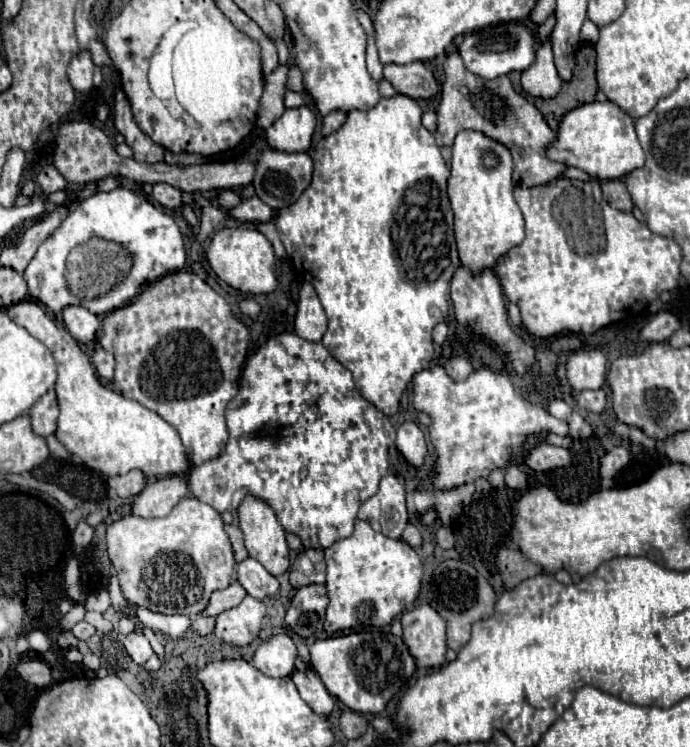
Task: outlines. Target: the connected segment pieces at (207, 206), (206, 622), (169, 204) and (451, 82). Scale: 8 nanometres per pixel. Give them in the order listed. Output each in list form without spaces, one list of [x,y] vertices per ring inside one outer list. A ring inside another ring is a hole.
[[[192,193],[192,199],[195,203],[202,205],[202,216],[200,221],[200,228],[197,234],[197,239],[200,242],[205,241],[211,232],[214,231],[214,227],[225,222],[227,218],[231,219],[227,212],[223,212],[220,207],[213,205],[208,200],[205,200],[200,194]],[[227,216],[227,218],[225,218]]]
[[[195,616],[193,618],[193,630],[199,634],[199,636],[207,636],[213,632],[213,626],[215,626],[215,618],[207,618],[207,616]]]
[[[155,184],[151,198],[155,202],[159,202],[167,210],[179,208],[183,204],[183,192],[177,190],[177,188],[173,188],[173,186],[169,186],[169,184]]]
[[[453,52],[447,62],[443,64],[445,70],[445,84],[443,84],[443,108],[441,102],[437,106],[437,130],[433,132],[437,146],[453,146],[455,136],[461,130],[477,130],[483,132],[487,138],[503,144],[509,148],[513,156],[513,184],[515,186],[541,186],[547,184],[567,170],[567,164],[555,162],[547,158],[547,148],[557,140],[557,134],[549,128],[543,114],[527,102],[525,96],[513,90],[509,76],[499,76],[495,80],[483,80],[475,76],[463,66],[463,60],[457,52]]]

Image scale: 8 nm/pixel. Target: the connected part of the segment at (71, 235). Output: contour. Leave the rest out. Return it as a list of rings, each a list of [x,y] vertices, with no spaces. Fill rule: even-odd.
[[[115,188],[111,192],[97,192],[89,196],[61,222],[61,226],[35,252],[31,264],[25,270],[25,280],[27,280],[31,296],[41,300],[53,314],[61,312],[67,304],[83,304],[95,314],[107,314],[119,306],[125,306],[129,300],[133,300],[139,292],[141,282],[157,280],[165,274],[177,272],[185,266],[185,260],[187,260],[185,242],[175,220],[169,214],[165,214],[161,208],[151,204],[143,194],[127,190],[127,188]],[[95,236],[103,240],[119,242],[127,252],[131,252],[133,266],[129,274],[125,276],[125,280],[115,284],[107,294],[97,296],[93,300],[81,300],[67,286],[67,278],[65,278],[67,256],[75,246]]]

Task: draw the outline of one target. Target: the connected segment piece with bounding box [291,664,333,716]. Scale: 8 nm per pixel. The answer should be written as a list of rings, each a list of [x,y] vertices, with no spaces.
[[[299,666],[297,670],[293,670],[291,680],[295,682],[301,698],[317,712],[323,716],[329,716],[333,710],[333,696],[325,690],[323,682],[319,680],[319,676],[315,674],[313,668],[309,666]]]

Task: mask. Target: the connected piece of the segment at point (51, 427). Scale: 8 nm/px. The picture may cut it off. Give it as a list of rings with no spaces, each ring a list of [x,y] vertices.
[[[55,390],[47,392],[47,396],[41,396],[31,412],[31,424],[35,428],[35,432],[39,436],[51,436],[55,434],[57,430],[57,416],[59,416],[59,406],[57,406],[57,396],[55,396]]]

